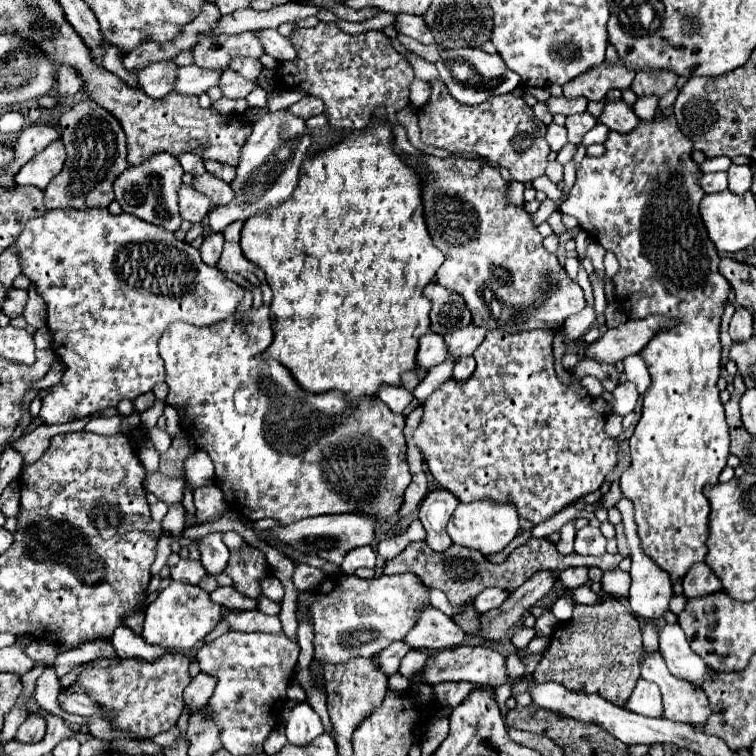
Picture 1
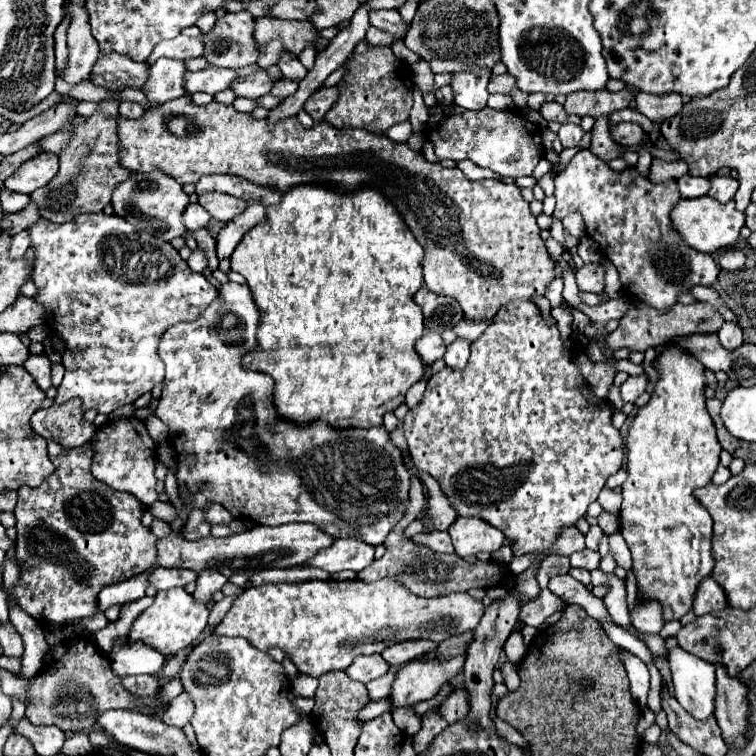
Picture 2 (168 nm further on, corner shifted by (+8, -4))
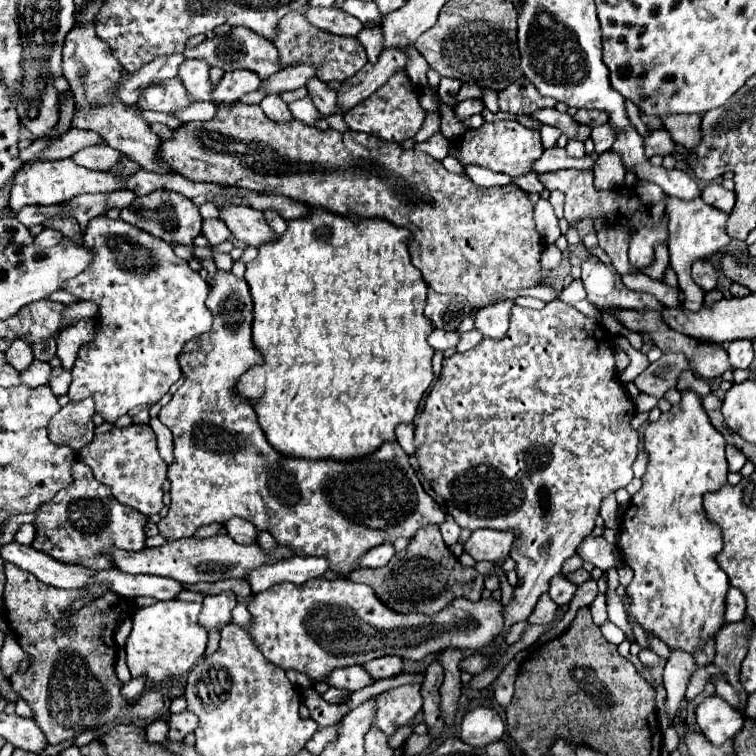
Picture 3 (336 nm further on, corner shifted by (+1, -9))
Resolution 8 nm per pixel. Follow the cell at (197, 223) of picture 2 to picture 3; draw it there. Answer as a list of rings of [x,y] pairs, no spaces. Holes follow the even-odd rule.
[[[210,218],[210,220],[202,222],[202,234],[208,238],[210,246],[216,246],[216,244],[222,244],[224,240],[228,240],[232,232],[220,218]]]

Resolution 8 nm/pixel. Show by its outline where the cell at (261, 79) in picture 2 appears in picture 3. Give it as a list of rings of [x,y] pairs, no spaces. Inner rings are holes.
[[[296,64],[292,68],[282,68],[282,72],[274,74],[272,78],[264,80],[264,90],[266,92],[282,92],[282,90],[296,90],[306,86],[310,78],[316,76],[316,68],[310,64]]]

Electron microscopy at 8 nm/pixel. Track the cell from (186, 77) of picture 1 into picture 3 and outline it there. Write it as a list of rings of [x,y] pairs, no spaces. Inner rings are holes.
[[[232,70],[232,72],[224,74],[220,84],[212,90],[212,96],[218,102],[222,102],[222,100],[234,102],[234,100],[240,100],[244,94],[254,92],[258,88],[262,88],[260,76],[256,76],[250,70]]]

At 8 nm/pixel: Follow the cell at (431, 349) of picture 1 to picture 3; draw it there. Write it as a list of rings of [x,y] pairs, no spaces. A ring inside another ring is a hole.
[[[432,330],[432,334],[428,336],[428,344],[434,348],[434,350],[448,350],[448,348],[456,348],[458,344],[458,330]]]

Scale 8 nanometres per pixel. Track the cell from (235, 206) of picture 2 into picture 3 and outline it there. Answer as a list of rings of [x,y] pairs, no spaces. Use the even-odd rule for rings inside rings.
[[[234,206],[220,212],[220,218],[226,222],[230,232],[244,242],[246,246],[262,246],[266,242],[276,240],[278,236],[272,232],[272,228],[266,224],[264,214],[254,208],[246,206]]]

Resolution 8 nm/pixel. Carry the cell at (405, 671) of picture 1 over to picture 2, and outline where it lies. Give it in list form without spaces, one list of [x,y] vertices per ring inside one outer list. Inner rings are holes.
[[[391,669],[391,671],[385,673],[383,677],[371,681],[371,683],[367,685],[367,689],[369,689],[369,699],[371,699],[371,701],[389,697],[389,691],[391,691],[391,685],[393,685],[393,675],[395,675],[395,669]]]

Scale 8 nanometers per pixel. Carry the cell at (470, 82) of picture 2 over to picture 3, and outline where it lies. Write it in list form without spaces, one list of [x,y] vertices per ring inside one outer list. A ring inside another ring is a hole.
[[[470,98],[470,100],[462,100],[462,102],[458,102],[458,104],[456,104],[456,108],[454,108],[454,114],[456,114],[456,118],[462,122],[462,120],[466,120],[466,118],[468,118],[468,116],[472,116],[472,114],[482,112],[482,108],[484,108],[482,100]]]

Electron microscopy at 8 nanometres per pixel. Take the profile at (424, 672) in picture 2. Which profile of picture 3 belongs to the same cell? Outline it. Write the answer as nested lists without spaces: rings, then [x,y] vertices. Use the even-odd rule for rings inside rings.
[[[406,684],[392,688],[388,694],[382,692],[376,698],[376,716],[370,726],[380,728],[386,736],[392,736],[396,728],[408,724],[418,710],[422,710],[420,684]]]

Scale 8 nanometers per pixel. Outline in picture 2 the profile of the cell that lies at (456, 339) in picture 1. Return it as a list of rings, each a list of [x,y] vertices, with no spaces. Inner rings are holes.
[[[463,319],[461,323],[457,323],[457,327],[453,327],[457,339],[469,339],[471,343],[487,329],[487,323],[483,321],[469,321],[469,319]]]

